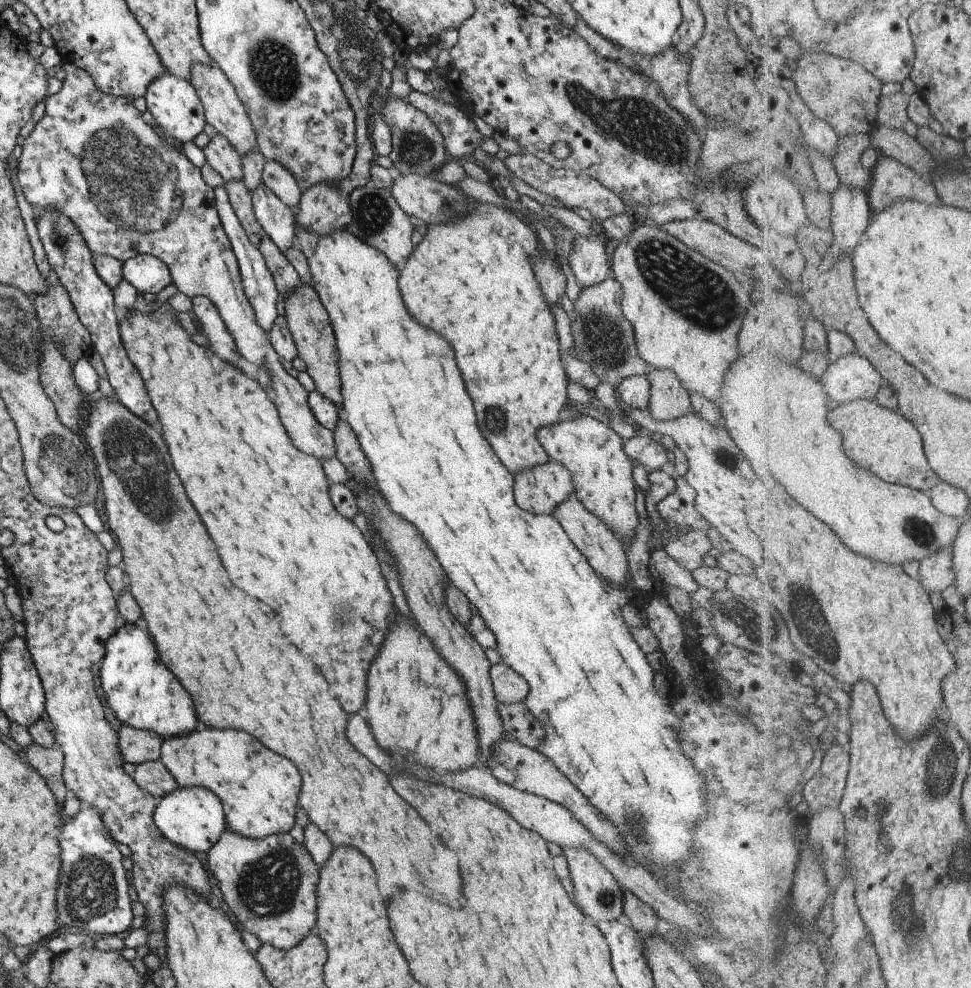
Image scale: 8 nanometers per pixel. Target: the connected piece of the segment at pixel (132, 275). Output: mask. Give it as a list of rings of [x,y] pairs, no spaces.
[[[136,254],[124,260],[121,274],[137,292],[148,298],[172,282],[168,268],[150,254]]]

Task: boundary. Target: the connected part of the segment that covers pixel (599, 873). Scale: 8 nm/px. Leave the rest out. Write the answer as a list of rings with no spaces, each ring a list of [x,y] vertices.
[[[563,847],[567,868],[572,882],[572,898],[575,906],[587,917],[588,921],[614,921],[622,913],[623,890],[613,875],[583,847]]]

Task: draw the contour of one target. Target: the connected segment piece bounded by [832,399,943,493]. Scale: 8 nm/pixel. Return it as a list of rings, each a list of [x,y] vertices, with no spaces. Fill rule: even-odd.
[[[859,399],[839,404],[832,412],[833,426],[845,434],[845,452],[863,468],[872,470],[887,482],[926,493],[943,482],[929,462],[920,430],[915,428],[911,420],[899,414],[899,410],[884,407],[876,399]]]

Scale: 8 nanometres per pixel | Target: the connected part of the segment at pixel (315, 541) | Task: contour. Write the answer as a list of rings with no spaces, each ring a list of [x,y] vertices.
[[[167,301],[153,310],[153,312],[143,313],[143,311],[133,309],[122,314],[118,320],[118,331],[121,344],[128,359],[138,370],[138,373],[141,374],[143,382],[145,382],[147,396],[151,400],[151,406],[157,412],[157,420],[161,422],[159,424],[161,426],[161,436],[163,436],[163,440],[165,440],[165,444],[169,448],[167,452],[171,456],[173,468],[175,468],[175,472],[177,472],[177,476],[179,476],[179,480],[181,480],[181,484],[185,488],[187,498],[191,500],[191,504],[197,510],[203,526],[207,528],[207,532],[209,532],[209,536],[211,536],[211,540],[213,540],[213,544],[217,548],[217,554],[221,558],[221,564],[227,570],[233,586],[241,588],[249,596],[259,598],[261,602],[271,606],[275,614],[281,616],[283,632],[287,634],[291,644],[299,652],[303,652],[305,656],[309,656],[313,660],[313,664],[319,668],[319,672],[327,680],[327,684],[329,684],[333,696],[337,698],[337,702],[341,704],[341,708],[347,714],[355,712],[365,700],[367,666],[369,666],[369,662],[373,658],[373,654],[377,652],[381,640],[383,640],[383,634],[385,634],[385,628],[387,628],[387,620],[392,618],[391,612],[395,614],[395,608],[392,604],[392,596],[389,589],[381,576],[377,556],[370,549],[361,532],[353,525],[351,520],[342,517],[334,509],[328,495],[326,477],[321,469],[319,460],[314,456],[297,450],[293,446],[279,420],[276,408],[264,388],[237,367],[219,358],[211,349],[195,344],[190,335],[179,325],[174,310]]]

